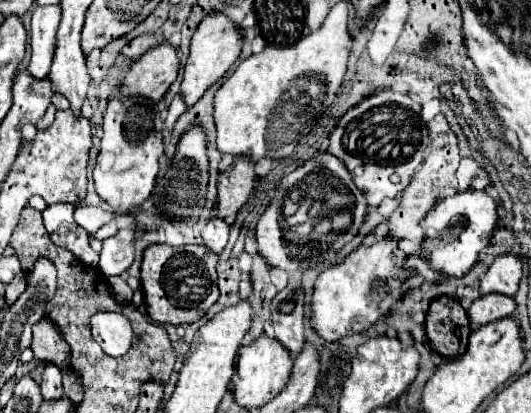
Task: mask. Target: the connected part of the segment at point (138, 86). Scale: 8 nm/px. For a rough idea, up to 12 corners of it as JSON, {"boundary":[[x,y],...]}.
{"boundary":[[162,42],[132,62],[126,96],[160,102],[176,80],[178,50]]}

